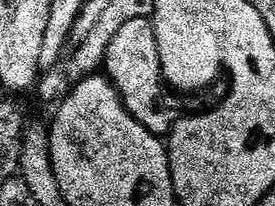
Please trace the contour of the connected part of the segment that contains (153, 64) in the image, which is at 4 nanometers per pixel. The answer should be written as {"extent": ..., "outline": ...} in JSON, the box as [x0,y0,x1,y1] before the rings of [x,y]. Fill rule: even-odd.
{"extent":[103,19,175,136],"outline":[[[150,19],[130,20],[123,24],[123,28],[119,28],[119,36],[115,36],[115,40],[111,40],[111,48],[107,48],[103,70],[131,116],[139,120],[147,132],[158,136],[168,135],[173,129],[175,118],[169,115],[168,108],[161,103],[161,97],[166,97],[167,86],[161,77],[159,44],[155,40],[155,28]]]}

